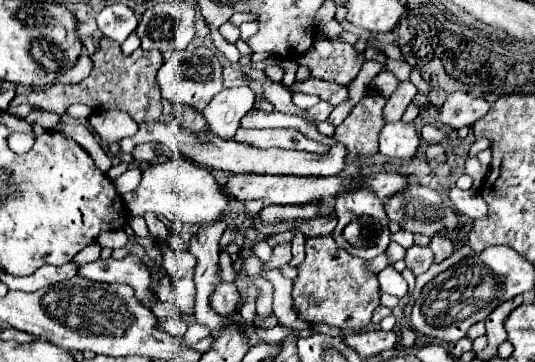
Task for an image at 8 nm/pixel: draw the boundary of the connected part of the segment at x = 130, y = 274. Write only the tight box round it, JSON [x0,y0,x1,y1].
[77,255,159,309]

